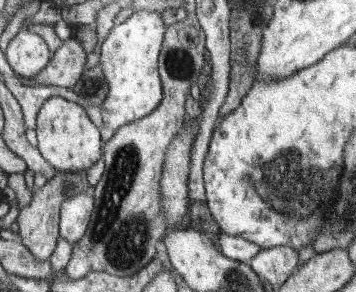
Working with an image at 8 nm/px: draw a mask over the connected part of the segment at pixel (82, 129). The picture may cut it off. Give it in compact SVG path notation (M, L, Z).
M59 96L46 100L36 118L37 141L41 157L61 173L81 173L101 158L101 136L80 105Z

